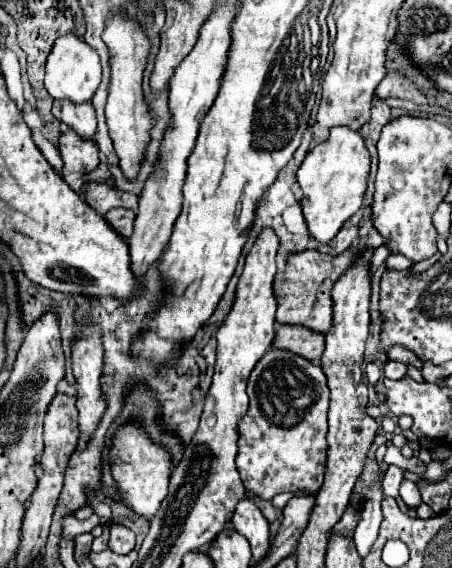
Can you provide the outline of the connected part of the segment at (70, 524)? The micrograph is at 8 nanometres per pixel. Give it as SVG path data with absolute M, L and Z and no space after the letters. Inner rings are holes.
M93 514L84 521L78 521L78 519L72 515L72 517L64 519L64 537L66 537L66 539L74 539L78 533L88 533L88 531L92 531L96 526L104 526L112 520L113 517L106 519Z

